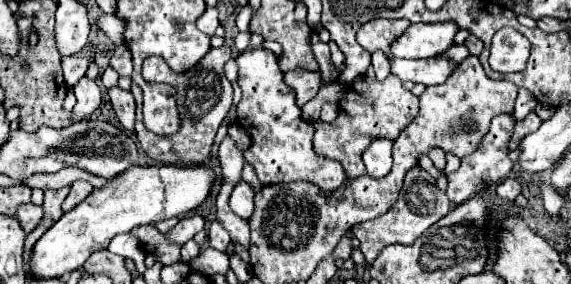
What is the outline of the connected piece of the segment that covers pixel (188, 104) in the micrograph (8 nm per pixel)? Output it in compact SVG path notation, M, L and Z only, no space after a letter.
M223 45L219 49L211 49L193 69L189 69L185 73L173 73L161 57L149 57L143 61L143 77L145 79L159 79L159 83L169 83L175 87L175 91L177 91L175 99L177 99L177 109L179 109L179 117L181 117L181 127L177 133L173 133L173 135L151 133L143 125L142 90L139 89L139 85L131 83L131 93L133 93L136 103L136 138L141 149L153 161L161 161L163 165L177 165L177 163L201 165L201 163L205 163L205 159L211 153L215 133L217 133L221 121L225 119L225 115L231 107L231 99L233 99L233 87L223 73L223 67L229 59L231 59L231 49L229 49L229 45Z

